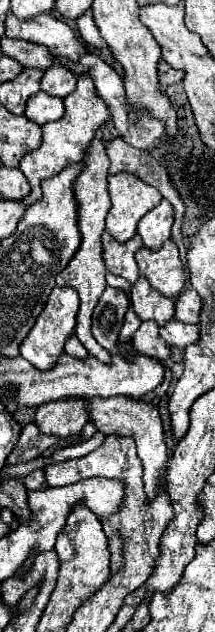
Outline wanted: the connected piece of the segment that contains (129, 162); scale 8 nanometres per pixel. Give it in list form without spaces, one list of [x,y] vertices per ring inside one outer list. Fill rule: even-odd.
[[[115,137],[105,147],[107,147],[109,161],[111,161],[111,167],[109,167],[111,175],[113,173],[121,173],[121,171],[133,173],[133,175],[141,177],[145,183],[149,183],[155,189],[159,189],[161,195],[173,205],[173,209],[175,209],[175,223],[173,223],[173,229],[171,229],[171,239],[177,243],[181,261],[183,261],[185,271],[187,271],[187,251],[189,249],[185,247],[185,239],[183,239],[183,233],[181,233],[183,231],[185,205],[179,199],[179,193],[173,189],[165,167],[149,151],[141,151],[141,149],[131,147],[123,137]]]

